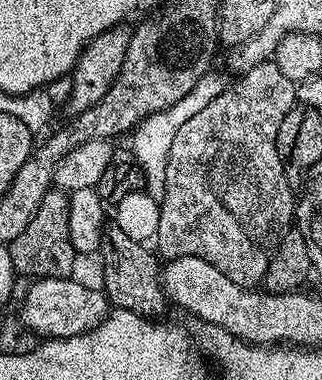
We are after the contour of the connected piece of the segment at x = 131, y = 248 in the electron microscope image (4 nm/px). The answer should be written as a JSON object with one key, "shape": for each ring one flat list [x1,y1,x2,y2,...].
{"shape":[[113,221,106,226,105,236,101,239,99,259,105,264,101,267,101,279,105,298,114,308,134,311,146,317,161,317,167,306,165,290,162,287,162,264,157,264,158,256,144,243,131,241,123,229]]}

